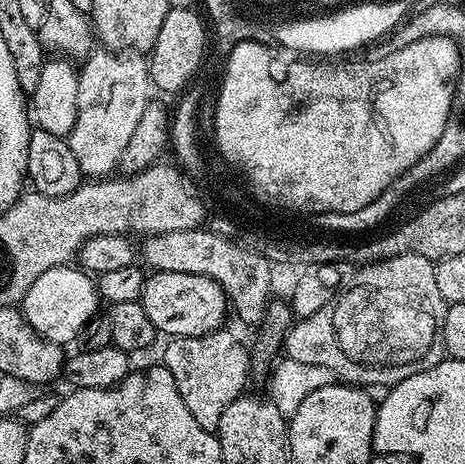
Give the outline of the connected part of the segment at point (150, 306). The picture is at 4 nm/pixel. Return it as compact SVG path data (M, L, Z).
M191 272L150 273L141 287L139 299L143 312L155 324L158 335L169 338L190 338L203 336L213 330L222 329L225 313L231 310L231 303L225 290L207 276L195 276Z

